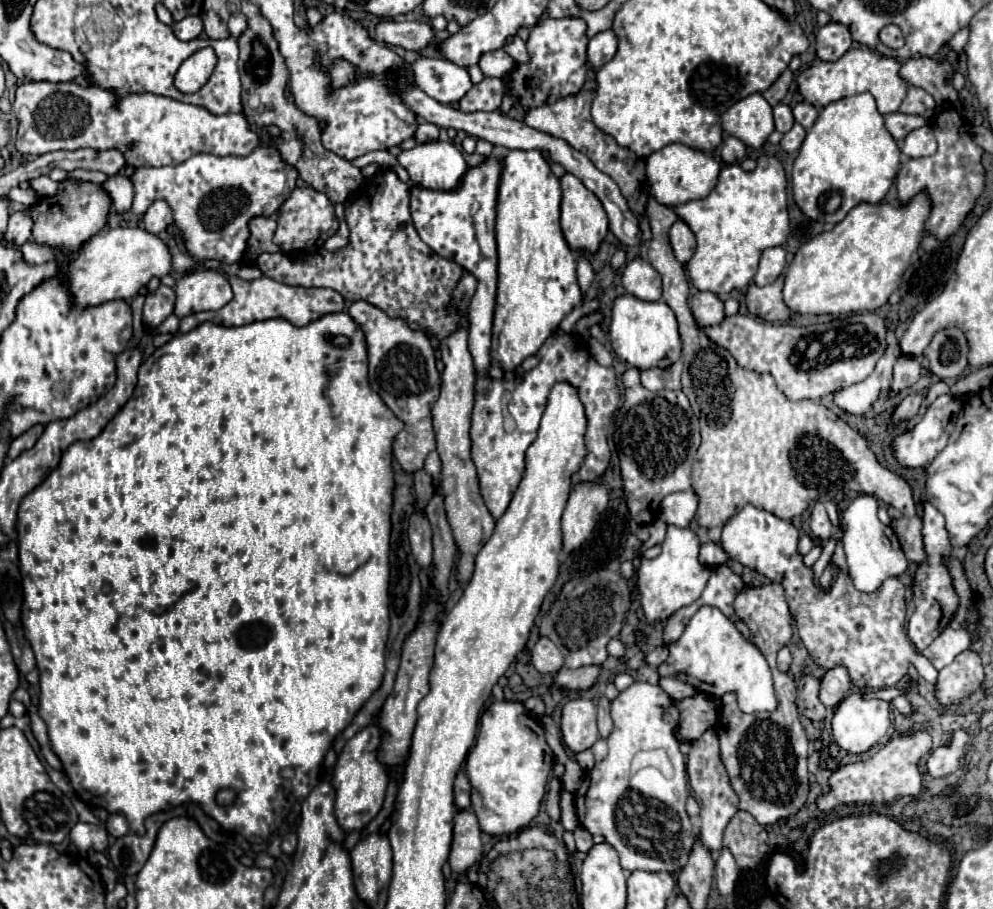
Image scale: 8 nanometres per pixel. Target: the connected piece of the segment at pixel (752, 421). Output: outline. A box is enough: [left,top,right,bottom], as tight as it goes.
[645,197,927,565]

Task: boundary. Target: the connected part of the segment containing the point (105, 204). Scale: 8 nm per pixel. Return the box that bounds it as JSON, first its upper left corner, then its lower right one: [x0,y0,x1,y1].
[29,181,111,253]

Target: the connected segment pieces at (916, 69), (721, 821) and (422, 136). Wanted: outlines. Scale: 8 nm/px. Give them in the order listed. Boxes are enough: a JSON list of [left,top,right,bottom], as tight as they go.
[[899,57,957,107],[687,731,737,851],[415,121,439,143]]

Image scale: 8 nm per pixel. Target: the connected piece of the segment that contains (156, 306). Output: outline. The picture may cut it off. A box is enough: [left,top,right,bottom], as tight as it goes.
[143,285,175,327]

